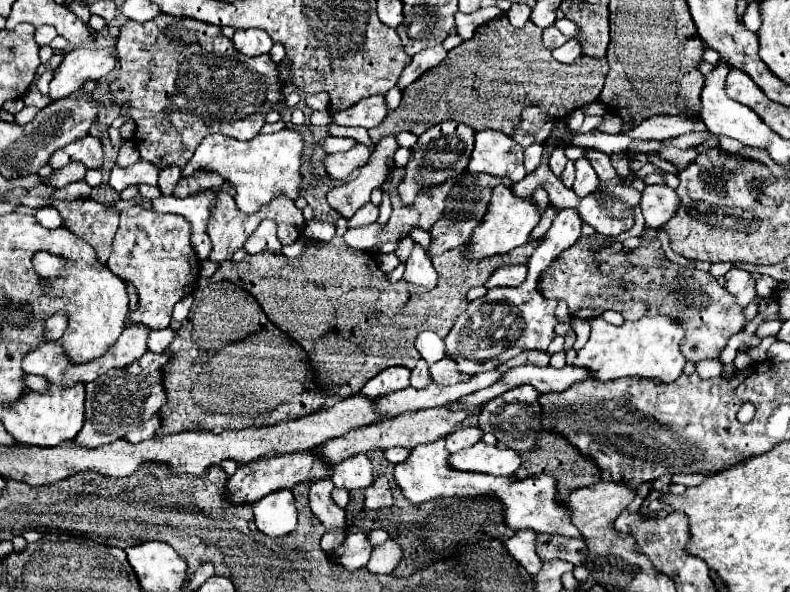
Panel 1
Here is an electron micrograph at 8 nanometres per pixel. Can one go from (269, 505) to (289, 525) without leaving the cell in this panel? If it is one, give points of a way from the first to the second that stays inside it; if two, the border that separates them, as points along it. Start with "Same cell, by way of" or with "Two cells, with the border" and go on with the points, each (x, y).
Same cell, by way of (277, 517)

